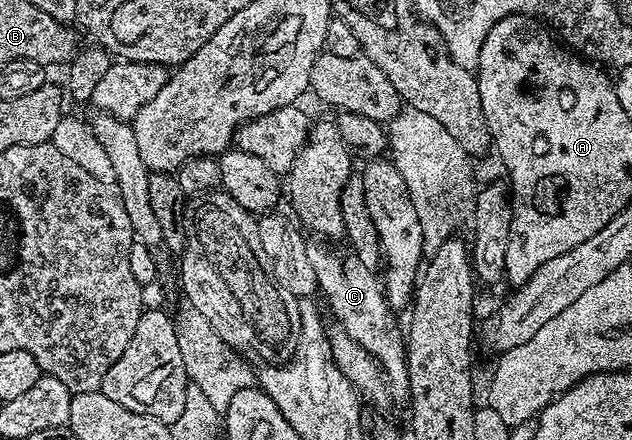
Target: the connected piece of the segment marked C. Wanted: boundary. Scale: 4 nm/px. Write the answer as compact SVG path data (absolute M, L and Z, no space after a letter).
M313 239L308 244L307 259L311 259L311 267L315 270L320 296L329 300L329 309L337 316L336 324L347 335L351 335L351 339L355 339L355 343L359 343L367 355L376 359L385 379L388 396L401 403L408 402L409 368L405 358L405 335L402 326L397 326L398 314L389 308L385 300L378 274L367 268L358 257L346 255L341 259L325 246L328 244L320 240Z

